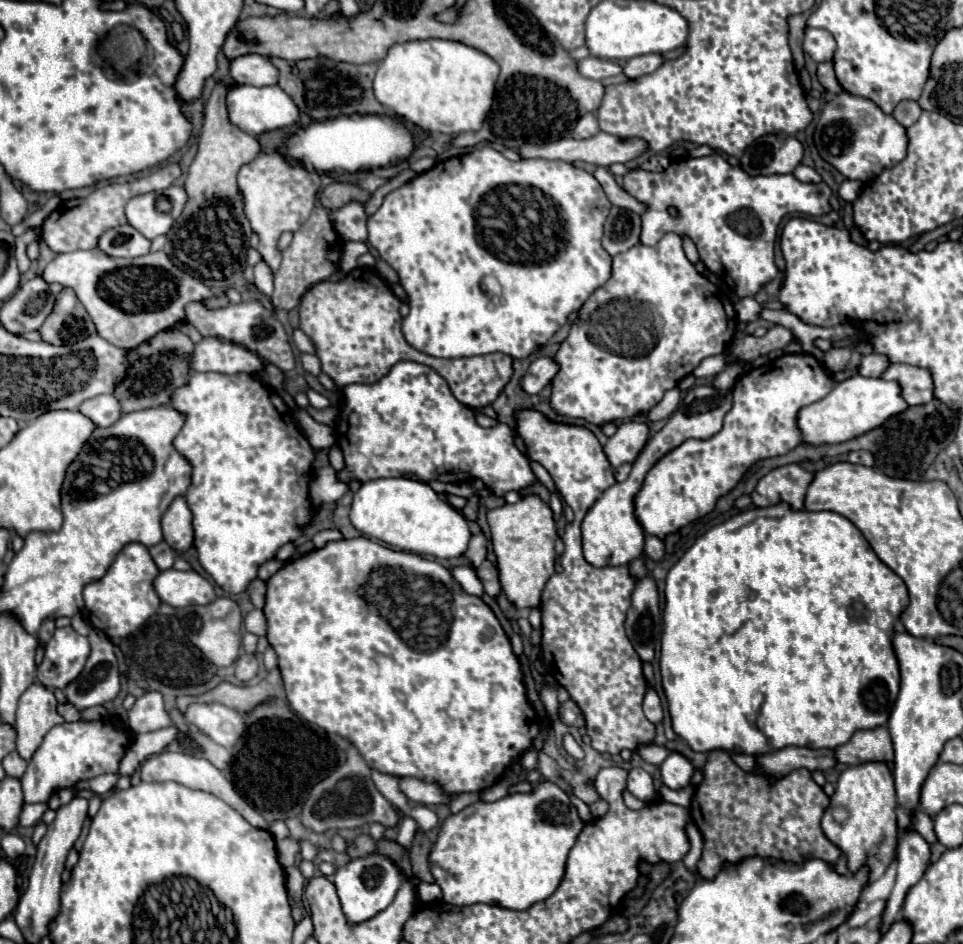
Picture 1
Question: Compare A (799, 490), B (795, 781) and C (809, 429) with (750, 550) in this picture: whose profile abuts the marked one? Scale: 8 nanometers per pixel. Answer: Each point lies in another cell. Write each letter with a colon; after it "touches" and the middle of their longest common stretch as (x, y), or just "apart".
A: touches (777, 502)
B: touches (718, 749)
C: apart

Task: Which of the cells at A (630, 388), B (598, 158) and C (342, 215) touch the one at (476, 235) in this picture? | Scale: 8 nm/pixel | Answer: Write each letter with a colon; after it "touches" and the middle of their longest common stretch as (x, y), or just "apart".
A: touches (599, 286)
B: touches (552, 159)
C: touches (367, 230)

